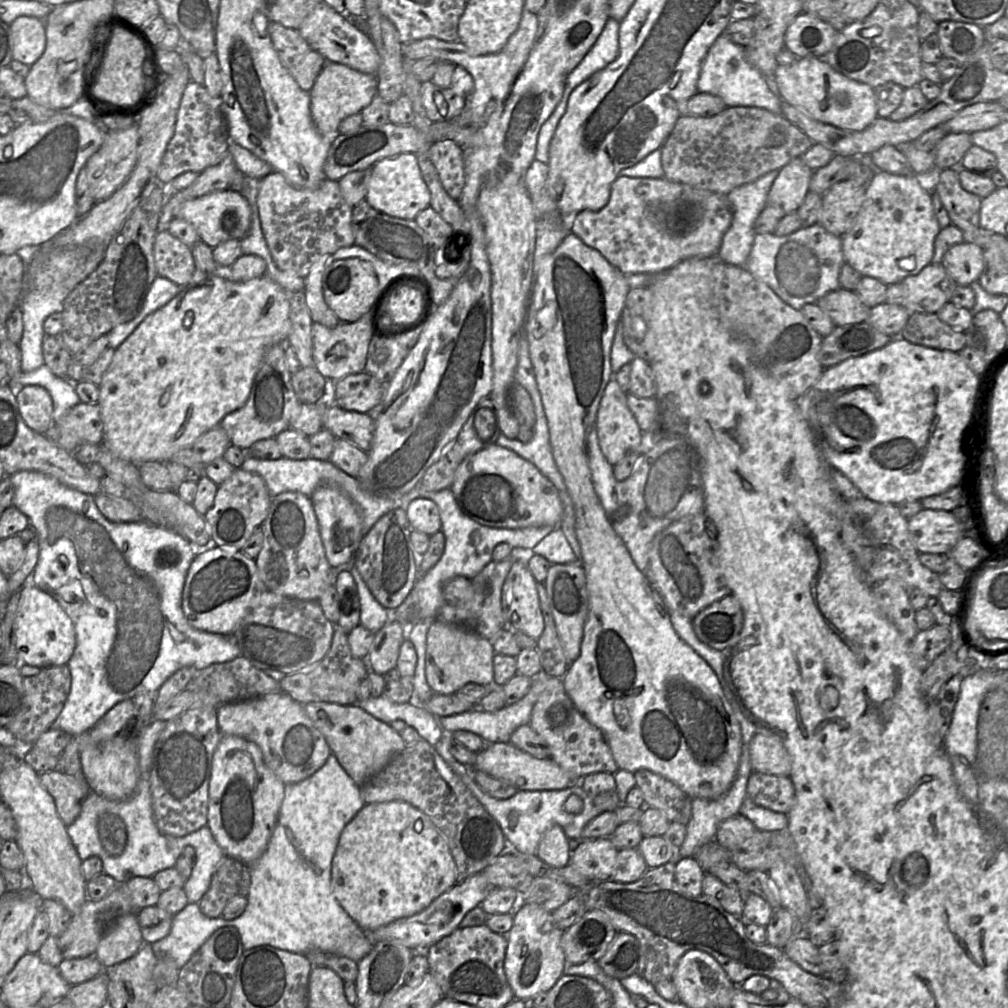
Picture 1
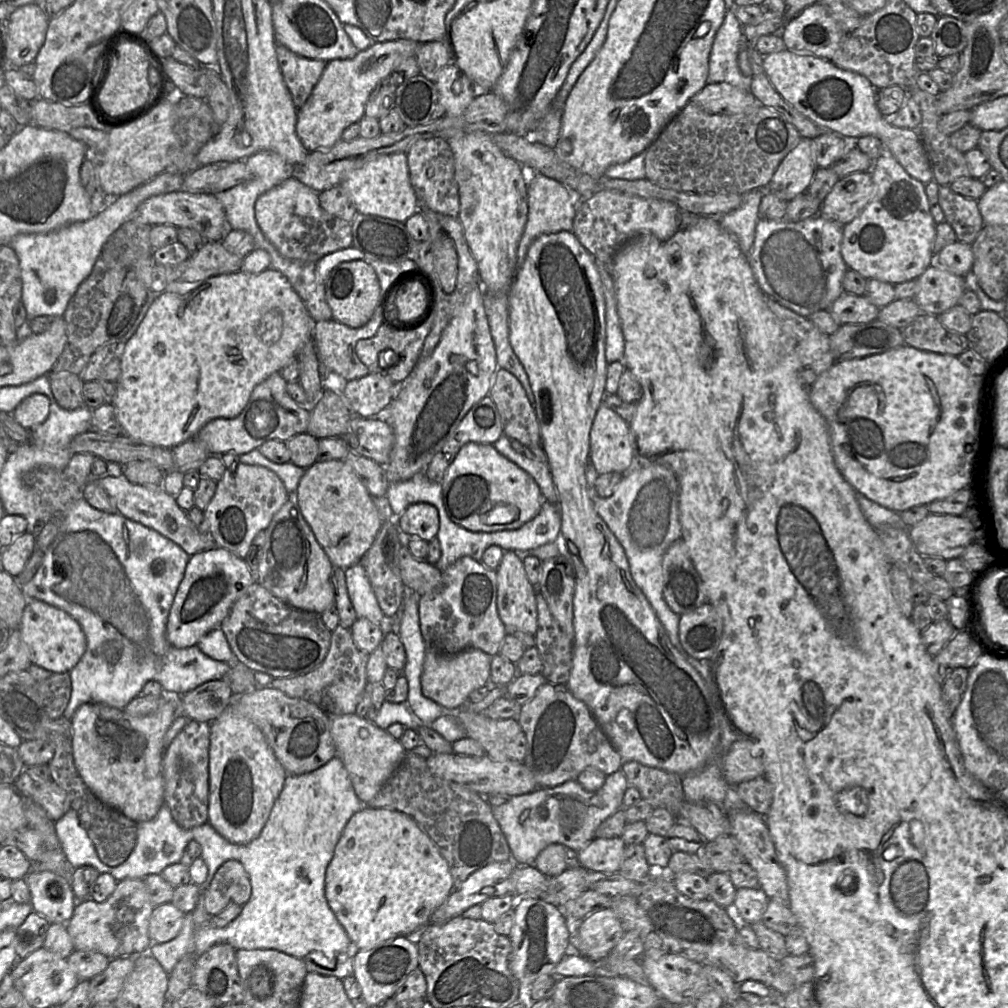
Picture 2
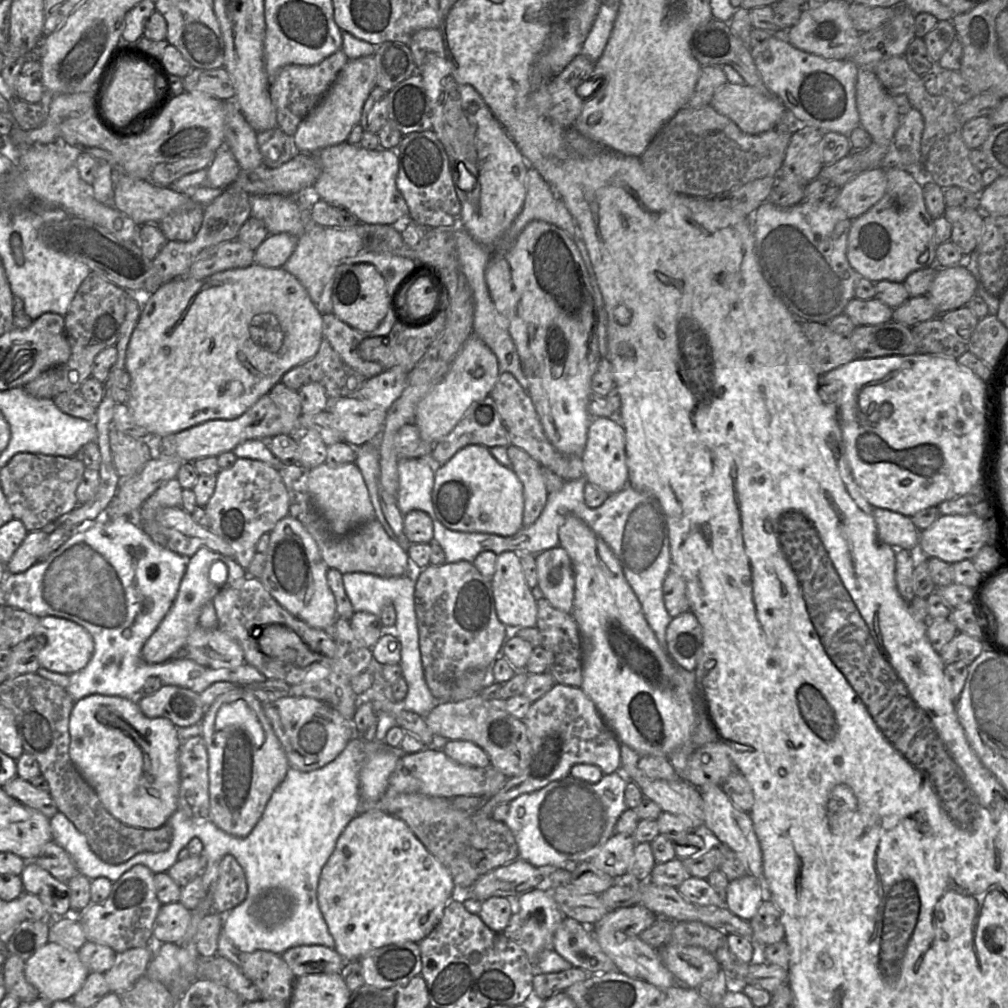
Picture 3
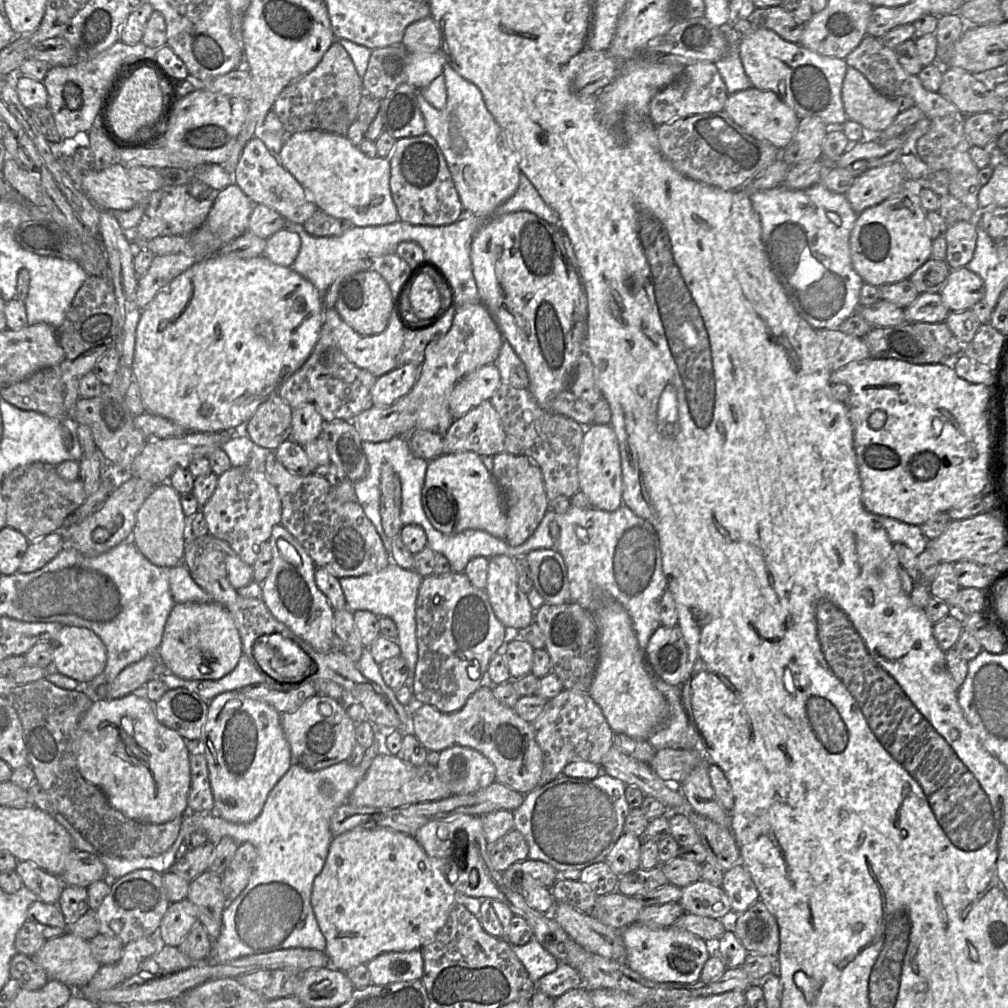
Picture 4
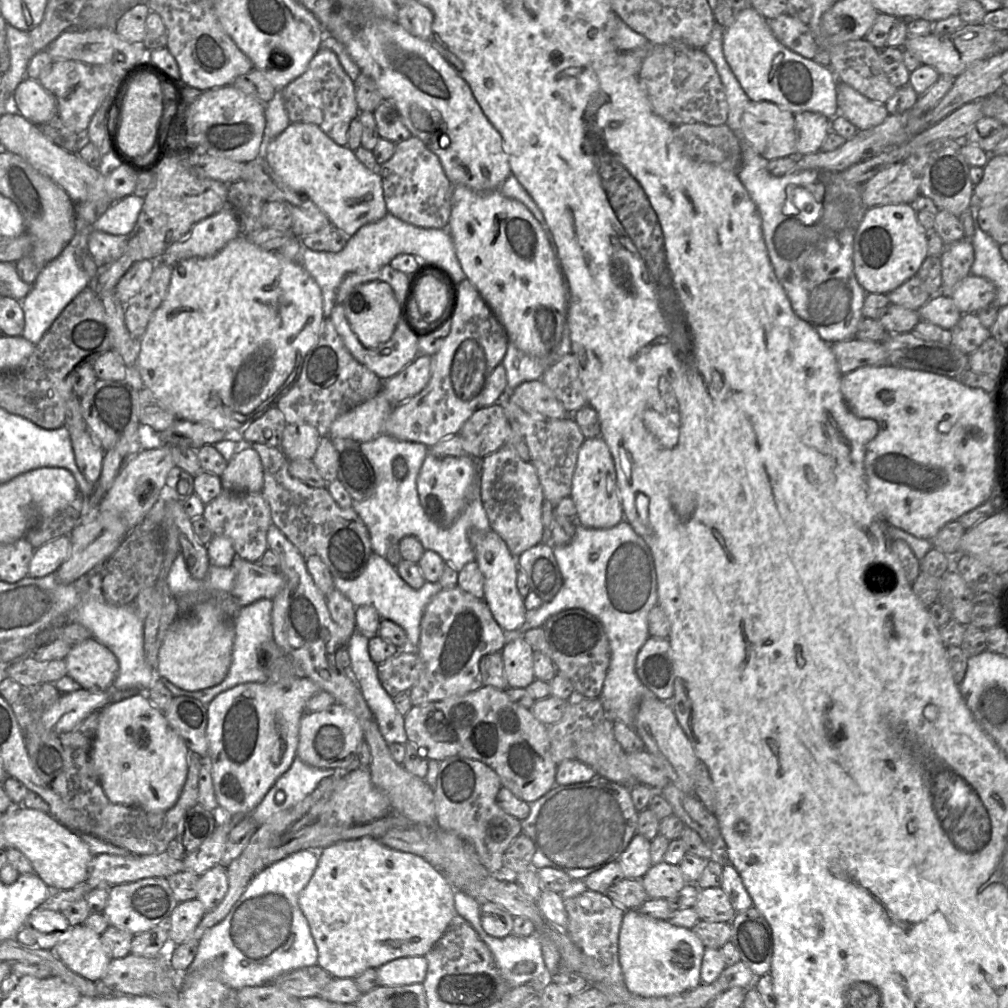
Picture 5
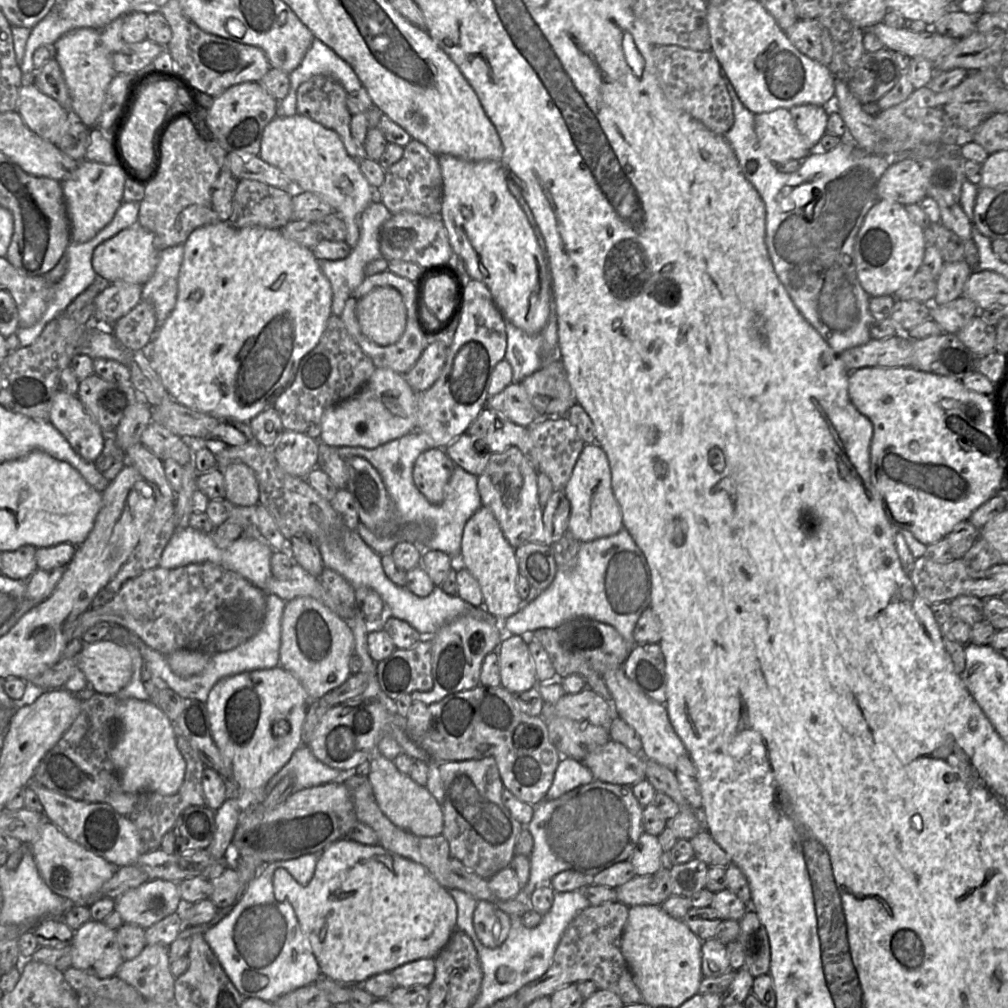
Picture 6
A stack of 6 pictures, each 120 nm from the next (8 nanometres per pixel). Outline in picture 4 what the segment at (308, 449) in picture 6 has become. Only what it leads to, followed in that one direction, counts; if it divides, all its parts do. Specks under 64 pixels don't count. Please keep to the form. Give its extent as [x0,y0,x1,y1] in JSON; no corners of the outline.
[291,404,324,446]

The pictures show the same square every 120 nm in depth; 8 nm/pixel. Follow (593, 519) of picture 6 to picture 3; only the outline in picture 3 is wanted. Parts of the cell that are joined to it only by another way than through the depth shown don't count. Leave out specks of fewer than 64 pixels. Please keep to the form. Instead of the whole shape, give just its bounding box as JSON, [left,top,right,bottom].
[581,414,628,494]

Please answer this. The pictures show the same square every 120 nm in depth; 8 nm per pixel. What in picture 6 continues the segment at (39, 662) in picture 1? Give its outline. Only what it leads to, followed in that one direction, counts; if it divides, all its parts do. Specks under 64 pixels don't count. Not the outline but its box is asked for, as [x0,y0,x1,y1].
[76,640,133,696]

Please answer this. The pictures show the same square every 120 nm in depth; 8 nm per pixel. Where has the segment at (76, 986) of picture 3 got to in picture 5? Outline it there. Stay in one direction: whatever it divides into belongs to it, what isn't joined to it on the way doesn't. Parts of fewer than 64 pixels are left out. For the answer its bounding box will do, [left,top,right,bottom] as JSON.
[52,924,112,982]

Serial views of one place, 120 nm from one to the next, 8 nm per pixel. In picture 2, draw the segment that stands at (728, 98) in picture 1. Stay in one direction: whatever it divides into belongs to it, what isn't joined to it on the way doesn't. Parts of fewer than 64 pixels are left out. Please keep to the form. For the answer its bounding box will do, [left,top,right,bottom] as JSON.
[708,9,751,92]

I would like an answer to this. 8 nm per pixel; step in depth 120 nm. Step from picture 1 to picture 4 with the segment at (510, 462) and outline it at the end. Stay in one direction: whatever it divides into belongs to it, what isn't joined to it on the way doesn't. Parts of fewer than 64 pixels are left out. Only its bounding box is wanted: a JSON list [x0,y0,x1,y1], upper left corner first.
[422,452,507,539]

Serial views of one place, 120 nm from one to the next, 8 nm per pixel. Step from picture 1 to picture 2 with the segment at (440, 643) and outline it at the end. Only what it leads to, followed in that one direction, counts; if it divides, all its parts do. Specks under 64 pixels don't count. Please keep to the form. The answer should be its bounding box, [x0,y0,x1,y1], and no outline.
[421,648,492,712]

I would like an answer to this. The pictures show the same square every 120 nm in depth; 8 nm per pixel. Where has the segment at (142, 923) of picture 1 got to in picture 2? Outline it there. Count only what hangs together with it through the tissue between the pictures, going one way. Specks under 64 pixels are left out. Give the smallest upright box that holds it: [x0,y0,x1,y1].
[149,903,185,943]

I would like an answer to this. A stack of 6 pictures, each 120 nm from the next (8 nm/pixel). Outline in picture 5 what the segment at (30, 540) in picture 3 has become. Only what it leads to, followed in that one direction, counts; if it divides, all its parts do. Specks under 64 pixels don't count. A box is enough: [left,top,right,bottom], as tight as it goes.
[29,536,70,577]

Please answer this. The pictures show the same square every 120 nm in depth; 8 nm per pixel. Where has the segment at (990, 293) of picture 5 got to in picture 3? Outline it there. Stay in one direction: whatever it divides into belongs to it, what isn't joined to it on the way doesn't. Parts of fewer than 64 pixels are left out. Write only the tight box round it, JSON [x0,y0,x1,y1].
[927,264,977,313]

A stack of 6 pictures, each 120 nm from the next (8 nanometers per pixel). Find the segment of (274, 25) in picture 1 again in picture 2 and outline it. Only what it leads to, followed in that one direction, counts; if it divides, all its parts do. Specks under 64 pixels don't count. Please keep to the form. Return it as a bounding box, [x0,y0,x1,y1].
[276,44,328,110]

